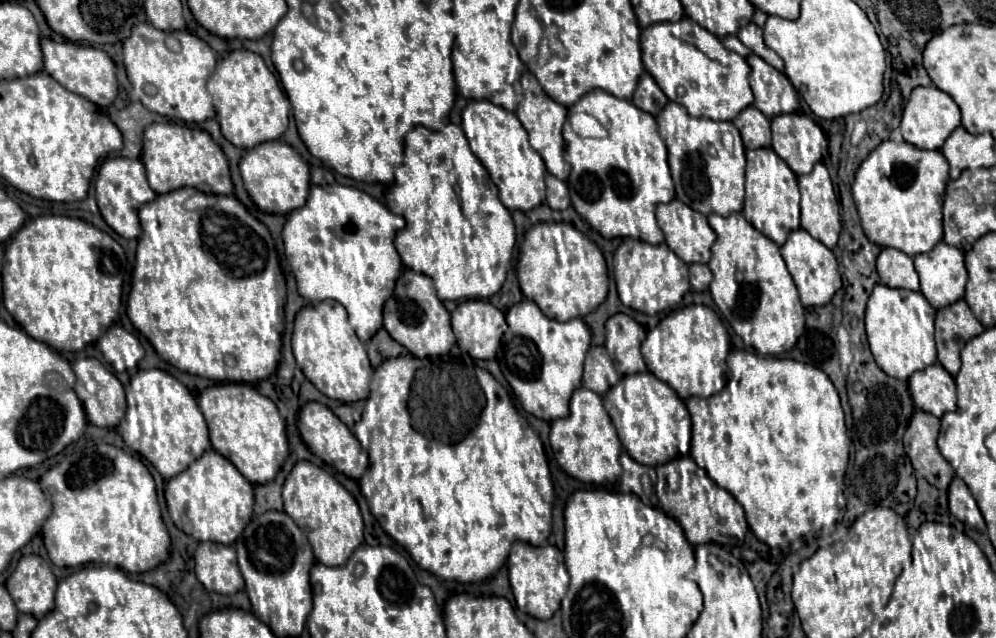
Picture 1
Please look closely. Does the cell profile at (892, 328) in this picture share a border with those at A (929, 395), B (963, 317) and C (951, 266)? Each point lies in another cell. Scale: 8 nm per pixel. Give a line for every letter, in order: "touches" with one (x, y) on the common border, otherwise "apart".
A: touches (920, 370)
B: touches (934, 337)
C: touches (928, 300)

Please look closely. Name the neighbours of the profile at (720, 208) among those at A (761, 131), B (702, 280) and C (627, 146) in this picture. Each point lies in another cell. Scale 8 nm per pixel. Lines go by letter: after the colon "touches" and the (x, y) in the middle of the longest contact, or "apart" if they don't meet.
A: touches (739, 133)
B: apart
C: touches (666, 156)

